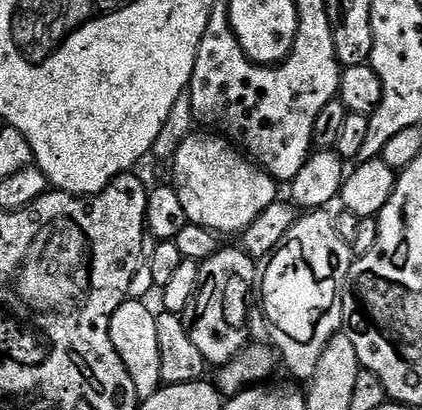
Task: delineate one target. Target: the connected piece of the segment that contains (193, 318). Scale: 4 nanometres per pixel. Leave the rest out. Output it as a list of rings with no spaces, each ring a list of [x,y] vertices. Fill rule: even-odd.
[[[219,248],[211,258],[201,262],[199,286],[195,289],[195,301],[186,324],[189,340],[197,344],[197,352],[201,352],[204,363],[211,365],[212,362],[212,367],[221,367],[232,362],[249,345],[247,312],[254,286],[256,289],[257,262],[242,248]]]

